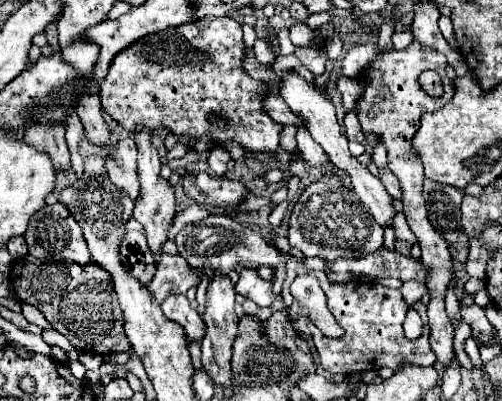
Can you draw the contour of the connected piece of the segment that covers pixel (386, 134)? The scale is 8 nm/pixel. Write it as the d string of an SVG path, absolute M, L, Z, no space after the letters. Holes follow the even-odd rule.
M412 42L408 48L404 50L390 50L390 52L380 52L376 56L376 60L366 66L358 78L364 80L366 88L362 92L362 96L356 100L356 116L360 120L362 132L366 136L368 142L374 142L374 118L376 120L376 132L378 132L378 140L384 142L386 150L388 150L388 168L398 176L400 184L402 184L402 204L404 204L404 214L406 220L412 228L412 232L416 234L420 248L422 248L422 262L428 270L428 294L430 294L430 302L428 302L428 320L430 320L430 346L436 352L438 362L442 362L442 366L446 368L454 356L452 350L452 338L454 338L454 328L452 322L446 316L444 310L444 298L446 298L446 288L452 280L452 256L448 250L446 240L434 230L434 226L428 220L428 212L426 212L426 200L422 196L422 180L424 180L424 172L422 172L422 162L418 160L414 146L412 146L412 138L418 130L418 122L422 118L424 112L430 110L438 110L442 108L446 102L450 102L450 98L454 96L454 84L452 80L446 76L446 56L438 54L436 50L426 50L420 42ZM424 70L436 70L440 72L442 80L444 80L444 94L440 98L430 98L418 84L418 74Z

